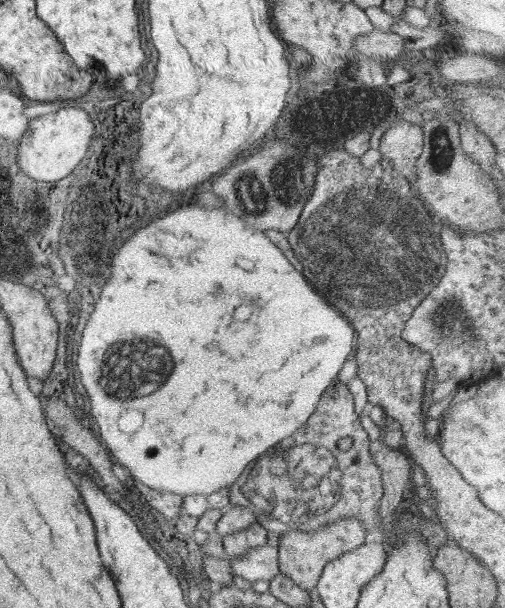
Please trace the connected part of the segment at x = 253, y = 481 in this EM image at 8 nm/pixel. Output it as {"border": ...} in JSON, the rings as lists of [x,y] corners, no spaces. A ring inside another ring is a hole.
{"border":[[[334,381],[326,387],[306,423],[261,455],[246,465],[229,486],[228,499],[230,504],[248,506],[266,532],[273,531],[274,535],[279,536],[287,532],[311,532],[335,519],[348,518],[358,518],[365,525],[366,532],[378,529],[378,505],[383,497],[381,475],[370,457],[368,436],[360,426],[351,393],[345,383]],[[342,437],[352,439],[352,446],[346,452],[337,450],[335,446]]]}

